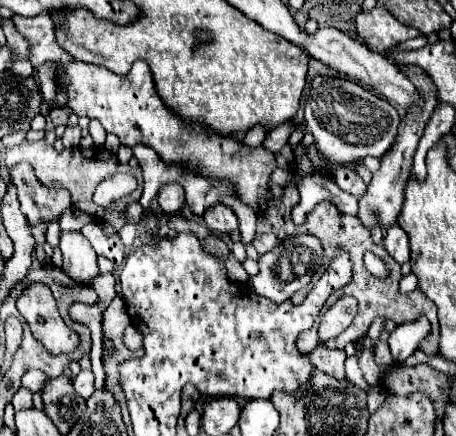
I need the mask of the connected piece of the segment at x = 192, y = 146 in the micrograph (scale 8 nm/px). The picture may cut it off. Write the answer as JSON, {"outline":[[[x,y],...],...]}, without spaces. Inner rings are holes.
{"outline":[[[136,60],[132,70],[124,76],[108,72],[86,62],[70,62],[68,66],[58,66],[58,80],[68,92],[68,106],[78,116],[98,118],[106,132],[114,132],[122,144],[133,148],[137,144],[152,146],[166,162],[190,164],[194,172],[202,172],[212,180],[232,180],[238,196],[256,210],[258,216],[266,212],[268,200],[272,198],[266,190],[270,184],[270,174],[276,168],[274,154],[258,148],[248,148],[242,142],[236,142],[232,136],[206,134],[200,126],[184,126],[176,114],[172,114],[160,96],[152,80],[152,72],[144,60]]]}

